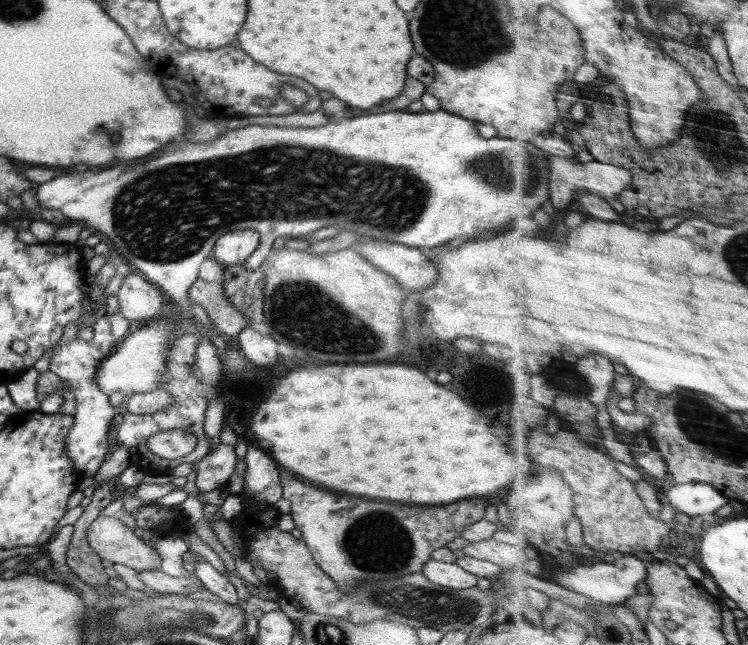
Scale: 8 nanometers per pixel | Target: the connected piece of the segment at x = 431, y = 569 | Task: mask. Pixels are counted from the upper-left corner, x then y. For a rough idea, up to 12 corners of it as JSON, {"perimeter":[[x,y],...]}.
{"perimeter":[[430,559],[421,572],[454,590],[483,584],[456,563]]}

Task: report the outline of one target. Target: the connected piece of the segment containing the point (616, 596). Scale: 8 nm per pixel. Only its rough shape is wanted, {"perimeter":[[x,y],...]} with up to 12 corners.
{"perimeter":[[625,555],[544,571],[551,580],[607,604],[625,603],[649,575]]}

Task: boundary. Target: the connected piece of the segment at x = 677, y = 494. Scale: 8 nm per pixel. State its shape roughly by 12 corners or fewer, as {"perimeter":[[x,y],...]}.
{"perimeter":[[705,482],[677,484],[666,495],[691,517],[714,514],[730,497]]}

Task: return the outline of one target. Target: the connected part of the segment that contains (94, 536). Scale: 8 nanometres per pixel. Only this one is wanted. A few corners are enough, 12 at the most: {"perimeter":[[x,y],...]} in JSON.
{"perimeter":[[100,515],[87,539],[105,563],[137,575],[161,566],[152,545],[118,516]]}

